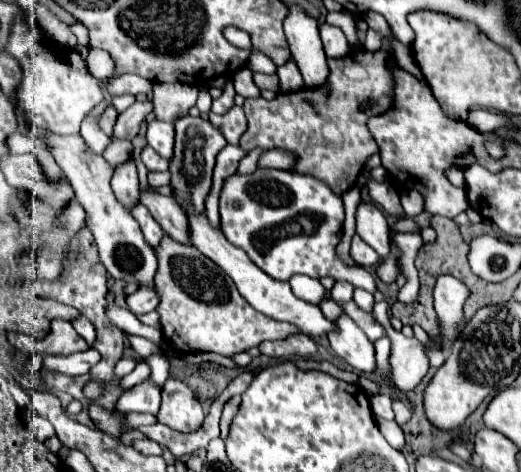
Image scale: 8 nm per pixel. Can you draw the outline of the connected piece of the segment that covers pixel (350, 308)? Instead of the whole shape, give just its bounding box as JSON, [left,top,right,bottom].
[342,302,386,342]

